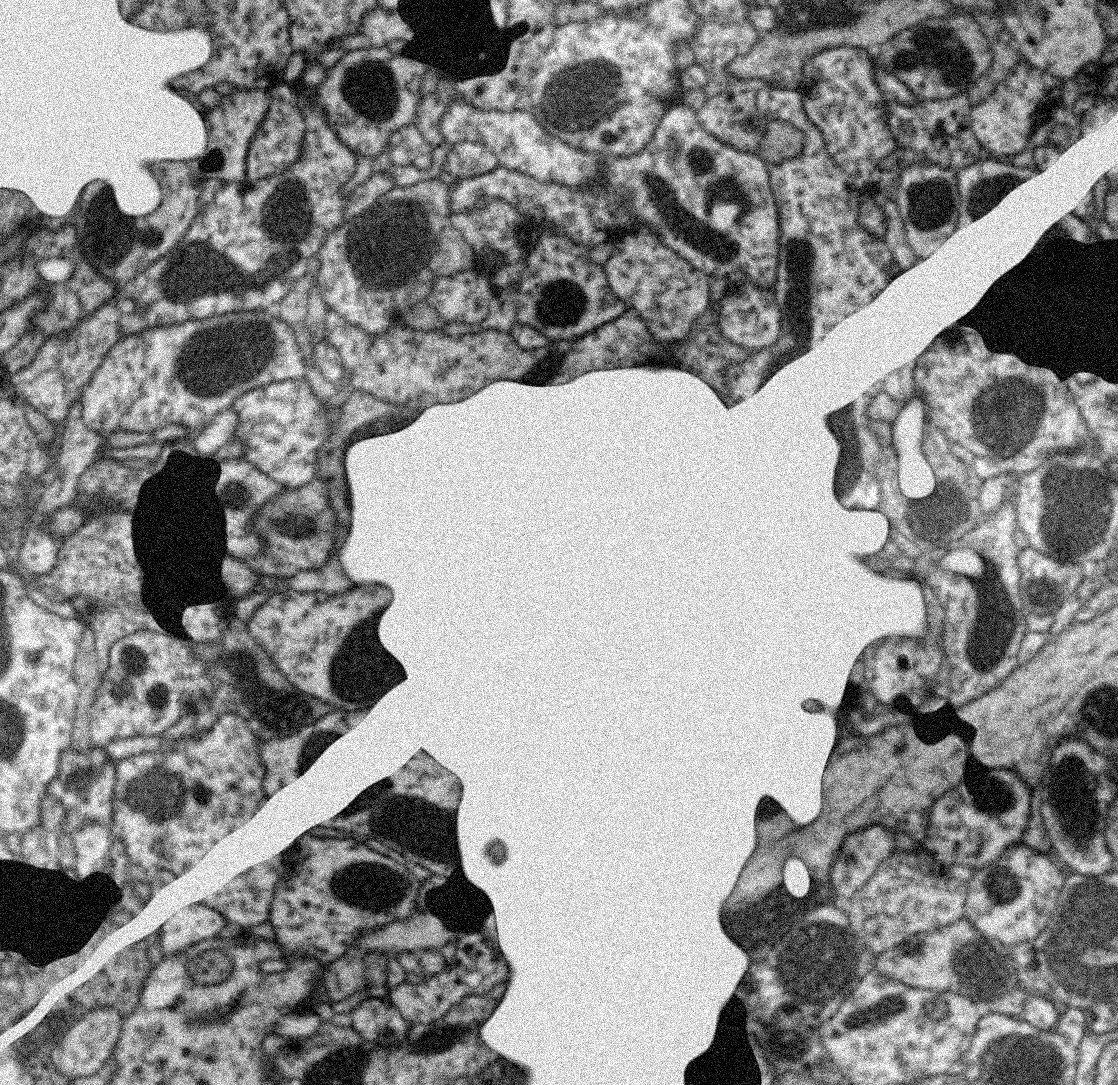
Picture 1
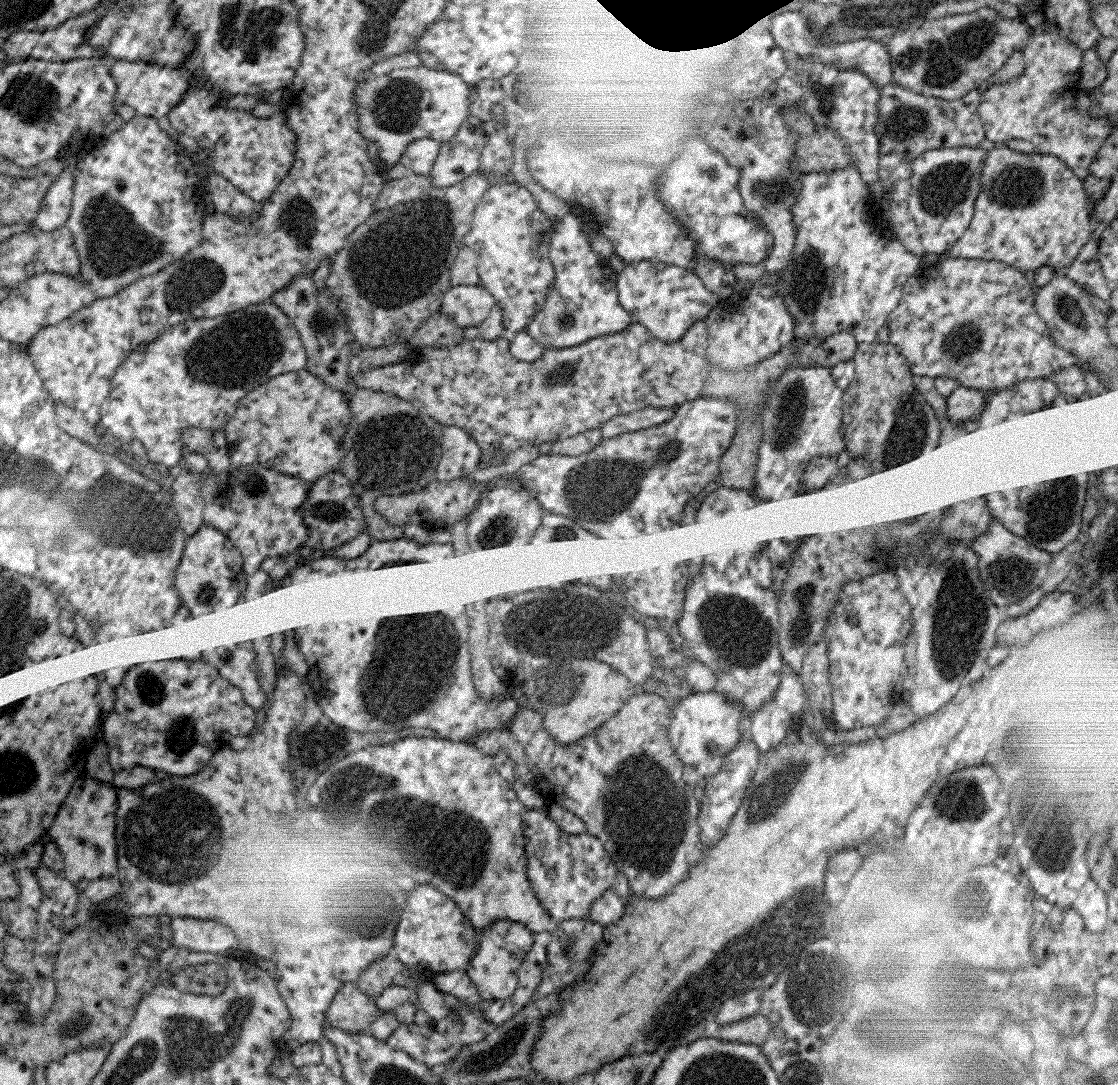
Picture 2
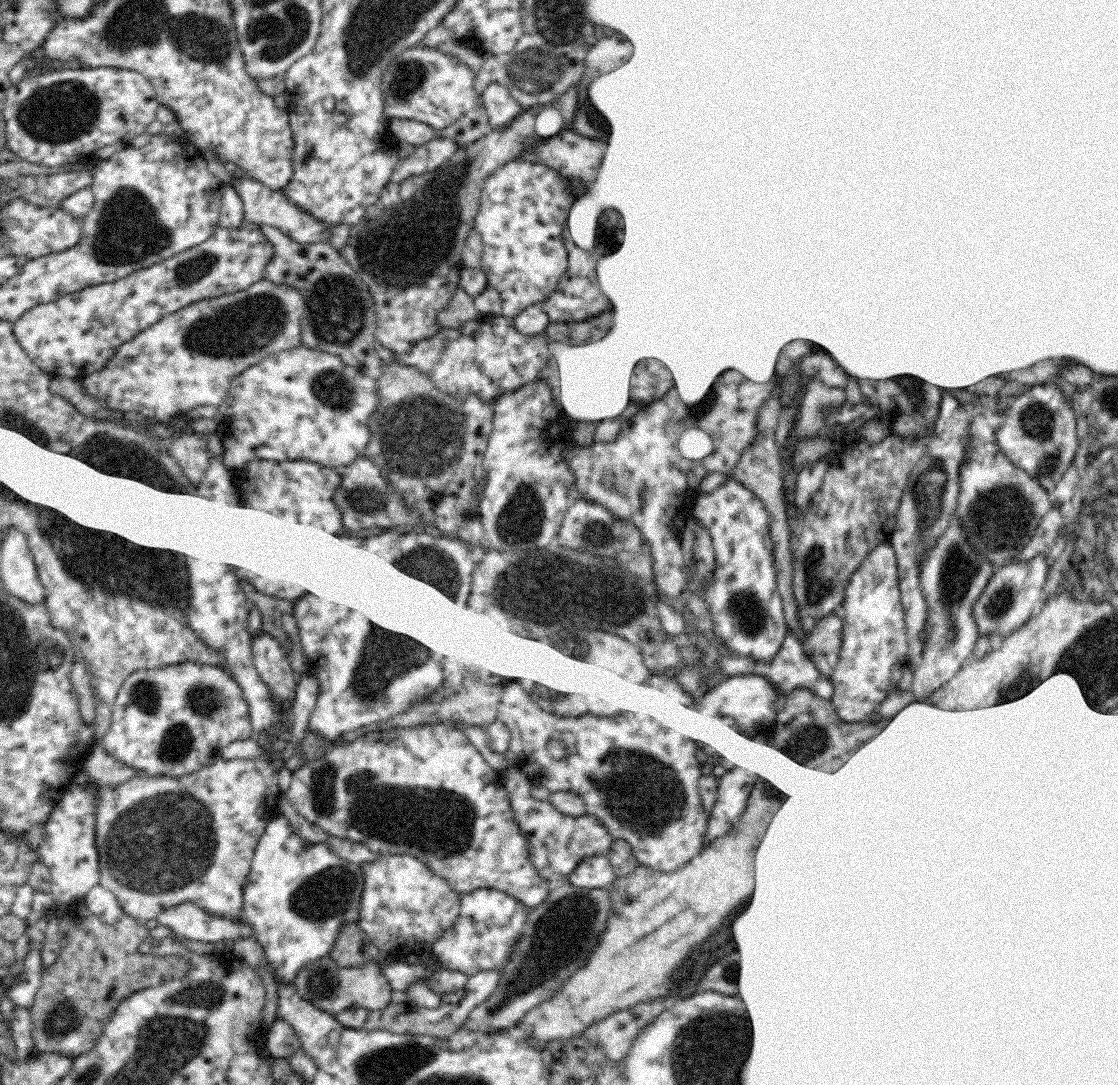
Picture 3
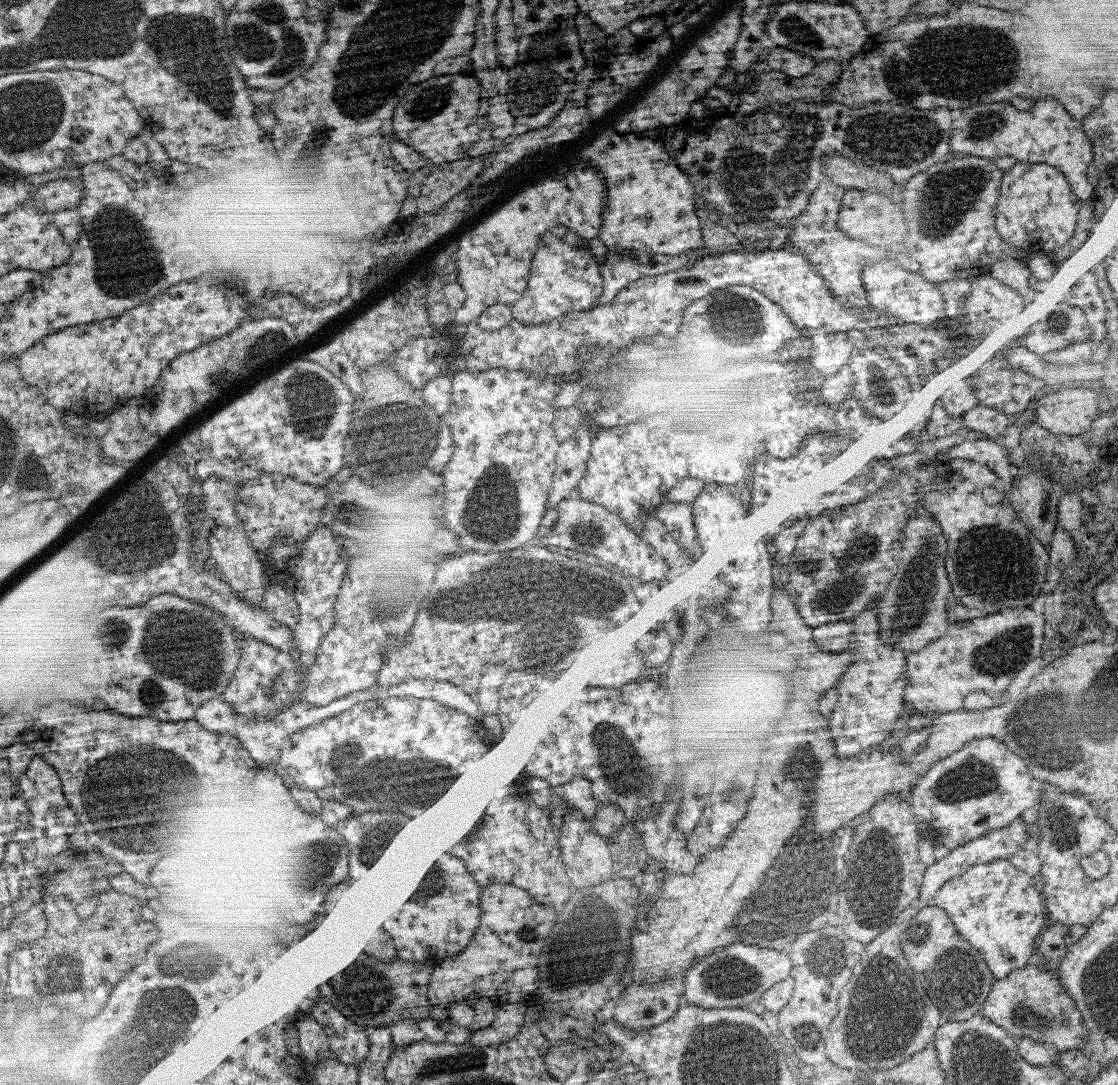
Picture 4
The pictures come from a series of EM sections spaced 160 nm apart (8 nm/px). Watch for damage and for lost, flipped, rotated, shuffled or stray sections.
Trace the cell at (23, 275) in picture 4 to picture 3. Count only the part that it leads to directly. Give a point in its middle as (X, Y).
(2, 270)

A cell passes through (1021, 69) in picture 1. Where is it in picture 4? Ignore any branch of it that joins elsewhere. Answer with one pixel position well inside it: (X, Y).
(1049, 134)

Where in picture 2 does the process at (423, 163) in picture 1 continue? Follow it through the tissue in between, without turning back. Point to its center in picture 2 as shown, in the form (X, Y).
(421, 156)

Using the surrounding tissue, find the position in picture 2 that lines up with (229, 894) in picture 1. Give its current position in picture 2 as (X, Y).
(228, 911)

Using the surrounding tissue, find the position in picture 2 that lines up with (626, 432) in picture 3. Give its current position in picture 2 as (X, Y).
(615, 450)

